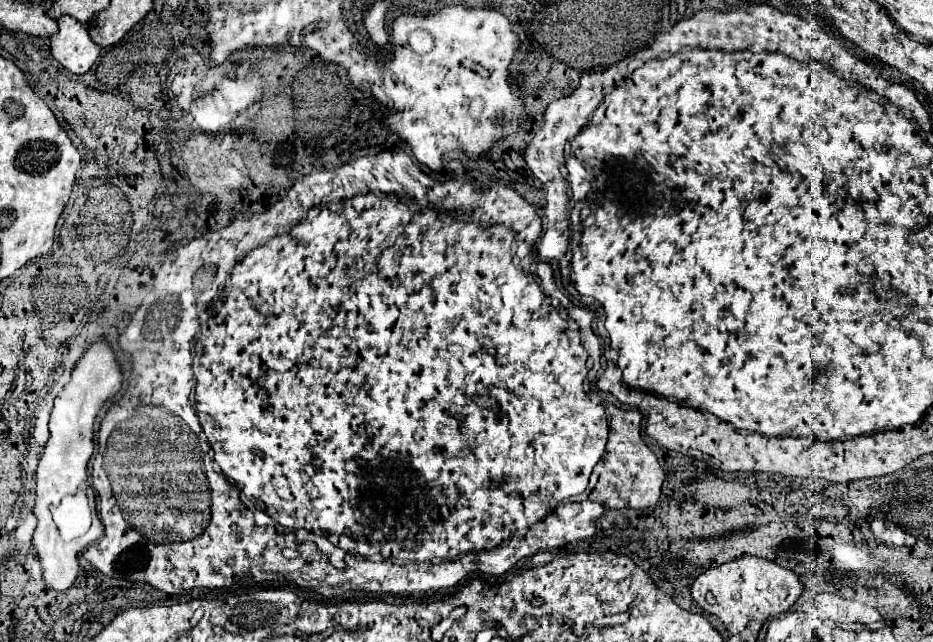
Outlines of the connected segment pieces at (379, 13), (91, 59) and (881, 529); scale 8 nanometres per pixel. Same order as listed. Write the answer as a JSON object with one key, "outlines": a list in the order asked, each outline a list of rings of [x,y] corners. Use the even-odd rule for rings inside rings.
{"outlines":[[[[376,1],[368,11],[364,11],[364,27],[370,33],[372,41],[384,45],[388,41],[388,33],[384,27],[384,17],[390,7],[390,1]]],[[[68,15],[60,17],[58,27],[60,31],[50,37],[50,43],[52,43],[50,51],[54,59],[64,69],[76,75],[88,73],[90,67],[100,57],[102,47],[90,39],[88,29],[82,23],[78,23],[74,17],[68,17]]],[[[876,519],[876,521],[872,523],[872,533],[876,535],[876,539],[880,539],[880,541],[886,543],[886,545],[912,547],[912,545],[916,543],[916,539],[914,539],[910,533],[902,531],[898,525],[894,525],[894,523],[890,523],[890,521],[880,521],[880,519]]]]}

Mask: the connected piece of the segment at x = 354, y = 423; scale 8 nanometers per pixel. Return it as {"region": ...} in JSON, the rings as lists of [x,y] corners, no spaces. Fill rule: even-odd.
{"region":[[[386,151],[386,153],[378,153],[378,155],[370,155],[370,157],[360,157],[360,159],[354,159],[354,161],[350,161],[350,163],[346,163],[346,165],[342,165],[342,167],[338,167],[338,169],[332,169],[332,171],[324,171],[324,169],[322,169],[322,171],[312,171],[312,173],[308,173],[308,175],[306,175],[306,177],[302,177],[302,178],[301,178],[301,179],[300,179],[300,181],[296,181],[296,183],[294,183],[294,187],[292,187],[292,189],[290,189],[290,191],[288,191],[288,195],[286,195],[286,197],[282,197],[282,199],[280,199],[280,201],[278,201],[278,203],[276,203],[276,205],[269,205],[269,206],[268,206],[268,209],[266,209],[266,211],[264,211],[264,213],[260,213],[260,214],[255,214],[255,215],[242,215],[242,217],[236,217],[236,219],[234,219],[234,223],[230,223],[230,225],[226,225],[226,227],[224,227],[224,229],[218,229],[218,231],[208,231],[208,233],[204,233],[204,235],[202,235],[202,237],[196,237],[196,239],[194,239],[194,241],[190,241],[190,243],[188,243],[188,245],[184,245],[184,247],[178,247],[178,249],[176,249],[176,251],[172,251],[172,255],[170,255],[170,257],[168,257],[168,259],[166,259],[166,261],[164,261],[164,265],[162,265],[162,267],[174,267],[174,263],[178,263],[178,267],[182,267],[182,271],[184,271],[184,277],[186,277],[186,287],[194,287],[194,291],[210,291],[210,297],[211,297],[211,298],[209,298],[209,297],[200,297],[200,296],[198,296],[198,295],[195,295],[195,294],[194,294],[194,291],[192,291],[192,289],[190,289],[190,297],[188,297],[188,289],[186,289],[186,287],[154,287],[154,289],[152,289],[152,291],[150,291],[150,293],[148,293],[148,295],[146,295],[146,299],[144,299],[144,301],[142,301],[142,305],[140,305],[140,307],[138,307],[138,311],[136,311],[136,313],[134,313],[134,317],[132,317],[132,321],[130,321],[130,325],[128,325],[128,327],[126,327],[126,329],[124,329],[124,333],[122,333],[122,335],[120,335],[120,339],[118,339],[118,341],[120,341],[120,347],[122,347],[122,351],[126,351],[126,353],[128,353],[128,355],[130,355],[130,357],[132,357],[132,363],[134,363],[134,369],[132,369],[132,375],[130,375],[130,385],[128,385],[128,389],[126,389],[126,393],[124,393],[124,395],[122,395],[122,397],[120,397],[120,399],[118,399],[118,401],[116,401],[116,403],[112,403],[112,407],[110,407],[110,409],[108,409],[108,413],[106,413],[106,417],[104,417],[104,419],[102,419],[102,425],[100,425],[100,431],[98,431],[98,453],[96,453],[96,459],[94,459],[94,463],[92,463],[92,467],[94,467],[94,471],[92,471],[92,487],[94,487],[94,489],[96,489],[96,491],[98,491],[98,497],[100,497],[100,521],[102,521],[102,523],[104,523],[104,527],[106,527],[106,535],[104,535],[104,539],[98,539],[98,541],[96,541],[96,543],[94,543],[94,545],[90,545],[90,547],[88,547],[88,549],[86,549],[86,551],[84,551],[84,559],[88,559],[88,561],[90,561],[90,563],[92,563],[92,565],[94,565],[94,567],[96,567],[96,569],[98,569],[98,571],[102,571],[102,573],[104,573],[104,575],[108,575],[108,577],[116,577],[116,579],[132,579],[132,581],[144,581],[144,583],[150,583],[150,585],[152,585],[152,587],[154,587],[154,589],[160,589],[160,591],[164,591],[164,593],[170,593],[170,595],[172,595],[172,593],[182,593],[182,591],[188,591],[188,589],[196,589],[196,587],[206,587],[206,589],[228,589],[228,587],[232,587],[232,585],[234,585],[234,583],[238,583],[238,581],[240,581],[240,583],[244,583],[244,581],[252,581],[252,583],[260,583],[260,581],[278,581],[278,579],[286,579],[286,581],[292,581],[292,583],[296,583],[296,585],[300,585],[300,587],[306,587],[306,589],[312,589],[312,591],[316,591],[316,593],[320,593],[320,595],[324,595],[324,597],[334,597],[334,595],[342,595],[342,593],[344,593],[344,591],[374,591],[374,593],[416,593],[416,591],[430,591],[430,589],[434,589],[434,591],[436,591],[436,589],[446,589],[446,587],[454,587],[454,585],[456,585],[456,583],[458,583],[458,581],[460,581],[460,580],[461,580],[461,579],[463,579],[463,577],[465,577],[465,576],[466,576],[466,575],[468,575],[468,574],[469,574],[469,573],[472,573],[472,571],[477,571],[477,572],[480,572],[480,573],[482,573],[482,574],[486,574],[486,575],[491,575],[491,576],[500,576],[500,575],[502,575],[502,573],[506,573],[506,571],[508,571],[508,569],[510,569],[510,567],[513,567],[513,566],[514,566],[514,563],[516,563],[516,561],[518,561],[518,559],[520,559],[520,557],[530,557],[530,555],[536,555],[536,553],[538,553],[538,551],[540,551],[540,549],[554,549],[554,547],[562,547],[562,545],[566,545],[566,543],[572,543],[572,541],[584,541],[584,539],[590,539],[590,537],[592,537],[592,535],[594,535],[594,533],[596,533],[596,515],[598,515],[598,517],[600,517],[600,515],[602,515],[602,513],[604,513],[604,511],[608,511],[608,509],[624,509],[624,507],[626,507],[626,509],[640,509],[640,511],[644,511],[644,509],[650,509],[650,507],[654,507],[654,505],[656,505],[656,503],[658,503],[658,495],[660,495],[660,489],[662,489],[662,483],[664,483],[664,477],[666,477],[666,475],[664,475],[664,469],[662,469],[662,467],[660,467],[660,463],[658,463],[658,459],[656,459],[656,455],[655,455],[655,454],[654,454],[654,453],[653,453],[653,451],[652,451],[652,449],[650,449],[650,447],[648,447],[648,445],[646,445],[646,443],[644,443],[644,441],[642,441],[642,435],[640,435],[640,423],[642,423],[642,415],[640,415],[640,411],[636,411],[636,409],[632,409],[632,411],[624,411],[624,409],[620,409],[620,407],[614,407],[614,405],[610,405],[610,403],[608,403],[608,402],[604,402],[604,401],[603,401],[603,400],[602,400],[602,398],[601,398],[601,397],[600,397],[600,396],[599,396],[599,394],[598,394],[598,393],[597,393],[597,392],[588,392],[588,395],[586,395],[586,393],[584,393],[584,389],[582,389],[582,381],[584,381],[584,377],[586,377],[586,373],[588,373],[588,369],[586,369],[586,357],[588,357],[588,367],[590,367],[590,371],[592,371],[592,375],[596,375],[596,371],[598,371],[598,369],[600,369],[600,357],[602,357],[602,349],[600,349],[600,347],[602,347],[602,346],[601,346],[601,341],[600,341],[600,339],[599,339],[599,338],[598,338],[598,337],[596,337],[596,335],[594,335],[594,333],[592,333],[592,319],[594,319],[594,313],[590,313],[590,311],[588,311],[588,309],[582,309],[582,307],[568,307],[568,313],[570,313],[570,317],[572,317],[572,319],[578,319],[578,327],[580,327],[580,335],[582,335],[582,343],[580,343],[580,335],[578,335],[578,333],[576,333],[576,331],[570,331],[570,329],[568,329],[568,325],[566,325],[566,321],[564,321],[564,319],[562,319],[562,317],[560,317],[560,313],[558,313],[558,311],[556,311],[556,309],[554,309],[554,307],[552,307],[552,305],[550,305],[550,299],[548,299],[548,297],[546,297],[546,295],[544,295],[544,293],[542,293],[542,289],[540,289],[540,287],[538,287],[538,283],[534,283],[534,279],[530,279],[530,275],[526,275],[526,273],[522,273],[522,271],[520,271],[520,269],[516,269],[516,267],[514,267],[514,263],[512,263],[512,241],[514,241],[514,235],[510,235],[510,231],[506,231],[506,227],[502,227],[502,225],[504,225],[504,223],[506,223],[506,219],[510,219],[510,223],[514,223],[514,219],[522,219],[522,215],[530,215],[530,207],[532,207],[532,205],[530,205],[530,203],[528,203],[528,201],[526,201],[526,199],[524,199],[524,197],[520,197],[520,195],[518,195],[518,193],[516,193],[516,189],[512,189],[512,187],[511,187],[511,186],[510,186],[510,185],[508,185],[508,186],[507,186],[507,185],[506,185],[506,184],[502,184],[502,183],[500,183],[500,184],[499,184],[499,183],[494,183],[494,184],[491,184],[491,185],[487,185],[487,186],[483,186],[483,187],[481,187],[481,191],[477,191],[477,190],[476,190],[476,188],[475,188],[475,187],[474,187],[474,186],[473,186],[473,185],[472,185],[472,183],[471,183],[471,182],[470,182],[470,181],[468,181],[468,179],[467,179],[467,178],[466,178],[466,170],[465,170],[465,168],[464,168],[464,167],[462,167],[462,163],[460,163],[460,161],[458,161],[458,159],[452,159],[452,161],[450,161],[450,169],[446,169],[446,173],[448,173],[448,175],[450,175],[450,179],[448,179],[448,181],[440,181],[440,179],[436,179],[436,175],[432,175],[432,173],[428,173],[428,171],[424,171],[424,169],[422,169],[422,167],[420,167],[420,165],[418,165],[418,163],[416,163],[416,161],[414,161],[414,159],[412,159],[412,155],[410,155],[410,153],[408,153],[408,151]],[[230,271],[232,271],[232,277],[230,277],[230,281],[228,281],[228,283],[226,283],[226,285],[224,285],[224,289],[220,289],[220,291],[218,291],[218,287],[220,287],[220,285],[222,285],[222,283],[224,283],[224,281],[226,281],[226,277],[228,277],[228,275],[230,275]],[[204,304],[208,304],[208,306],[209,306],[209,309],[210,309],[210,310],[209,310],[209,312],[208,312],[208,313],[209,313],[209,315],[210,315],[210,318],[209,318],[209,319],[208,319],[208,321],[206,321],[206,323],[204,323],[204,325],[202,325],[202,326],[201,326],[201,325],[200,325],[200,321],[198,321],[198,313],[200,313],[200,311],[204,311],[204,309],[206,309],[206,307],[204,307]],[[190,463],[206,463],[206,479],[210,479],[210,523],[206,523],[206,527],[202,527],[202,535],[194,535],[194,541],[192,541],[192,543],[186,543],[186,539],[178,539],[178,543],[166,543],[166,547],[158,547],[158,543],[150,543],[150,539],[158,539],[158,531],[166,531],[166,519],[170,519],[170,515],[174,515],[174,511],[178,511],[178,487],[182,487],[182,475],[186,475],[186,479],[190,479]],[[596,463],[598,463],[598,471],[600,471],[600,475],[598,475],[598,483],[596,483],[596,487],[594,487],[594,489],[592,489],[592,493],[590,493],[590,497],[588,497],[588,499],[586,499],[586,501],[582,501],[582,503],[564,503],[564,505],[560,505],[560,503],[562,503],[562,501],[566,501],[566,499],[568,499],[568,497],[572,497],[572,495],[580,495],[580,493],[584,493],[584,491],[586,491],[586,487],[588,487],[588,479],[590,479],[590,473],[592,473],[592,469],[594,469],[594,465],[596,465]],[[231,479],[232,479],[232,481],[234,481],[234,483],[236,483],[236,485],[238,485],[238,489],[240,489],[240,491],[242,491],[242,493],[244,493],[244,495],[246,495],[246,497],[248,497],[248,499],[250,499],[250,501],[252,501],[252,503],[254,503],[254,507],[256,507],[256,509],[262,509],[262,511],[264,511],[264,513],[268,513],[268,515],[270,515],[270,517],[272,517],[272,519],[274,519],[274,521],[276,521],[276,523],[278,523],[278,525],[282,525],[282,527],[286,527],[286,529],[300,529],[300,527],[302,527],[302,529],[306,529],[306,531],[312,531],[312,533],[314,533],[314,535],[322,535],[322,537],[326,537],[326,539],[328,539],[328,541],[330,541],[330,543],[334,543],[334,545],[336,545],[336,547],[340,547],[340,549],[344,549],[344,551],[348,551],[348,555],[346,555],[346,559],[344,559],[344,561],[346,561],[346,569],[336,569],[336,567],[332,567],[332,565],[330,565],[330,561],[328,561],[328,557],[326,557],[326,555],[324,555],[324,553],[320,553],[320,551],[318,551],[318,547],[316,547],[316,543],[312,543],[312,541],[304,541],[304,543],[298,543],[298,541],[296,541],[296,537],[294,537],[294,533],[292,533],[292,535],[290,535],[290,533],[280,533],[280,531],[276,531],[276,529],[274,529],[274,527],[266,527],[266,529],[264,529],[264,527],[256,527],[256,525],[254,525],[254,521],[252,521],[252,515],[250,515],[250,511],[244,511],[244,513],[238,513],[238,507],[240,507],[240,505],[242,505],[242,501],[240,501],[240,495],[238,495],[238,489],[236,489],[236,487],[234,487],[234,486],[236,486],[236,485],[235,485],[235,484],[234,484],[234,483],[233,483],[233,482],[232,482],[232,481],[231,481]],[[526,527],[530,527],[530,529],[528,529],[528,533],[526,533],[526,535],[524,535],[524,537],[512,537],[512,535],[514,535],[514,533],[516,533],[516,531],[518,531],[518,529],[526,529]]]}

